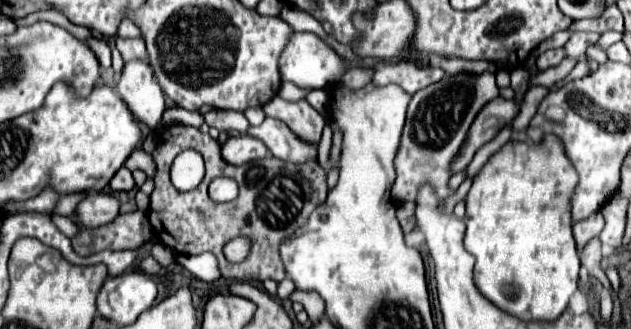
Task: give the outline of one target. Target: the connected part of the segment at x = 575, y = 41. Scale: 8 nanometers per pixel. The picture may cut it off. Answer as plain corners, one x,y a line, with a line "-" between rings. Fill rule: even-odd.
576,32
574,36
570,36
570,40
566,42
566,56
568,58
582,58
586,54
586,48
590,46
588,34
586,32

